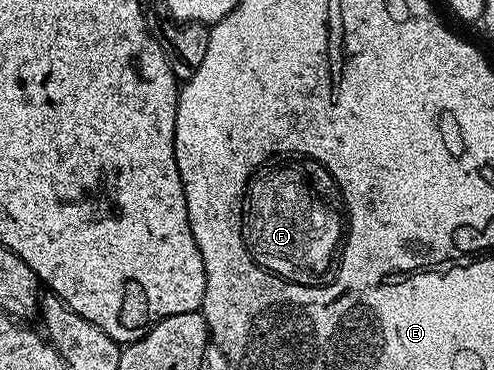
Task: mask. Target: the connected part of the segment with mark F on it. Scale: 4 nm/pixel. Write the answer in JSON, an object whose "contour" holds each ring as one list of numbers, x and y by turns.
{"contour":[[314,161,304,165,308,166,292,164,290,174,290,164,274,164,272,180,268,176,267,168,251,175,246,191,246,205,242,210,244,241,248,243,248,252,252,255,252,259,272,274,283,278,285,283,296,286,318,286,329,277,328,265,331,262,333,265,334,255,342,242,342,226,340,230,342,202,338,197,336,181,330,177,325,166]]}

